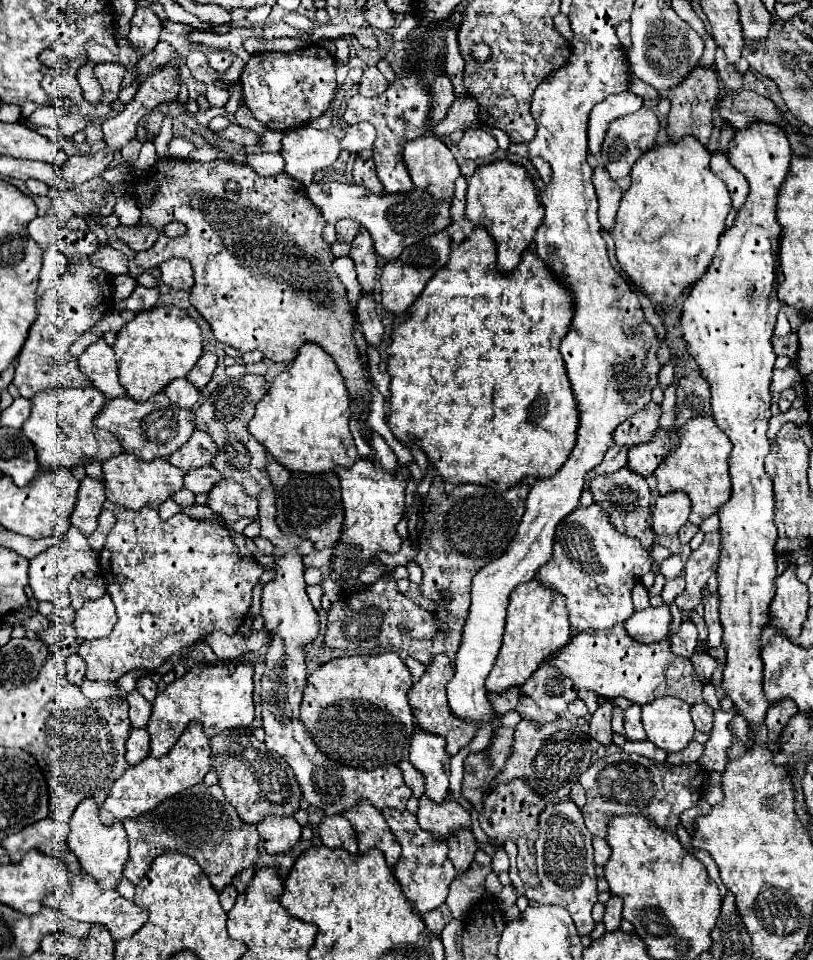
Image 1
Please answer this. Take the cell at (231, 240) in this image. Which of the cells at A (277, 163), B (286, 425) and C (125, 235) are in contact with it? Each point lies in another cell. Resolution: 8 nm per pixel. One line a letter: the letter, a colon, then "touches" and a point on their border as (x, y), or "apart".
A: touches (260, 174)
B: touches (333, 362)
C: touches (155, 241)

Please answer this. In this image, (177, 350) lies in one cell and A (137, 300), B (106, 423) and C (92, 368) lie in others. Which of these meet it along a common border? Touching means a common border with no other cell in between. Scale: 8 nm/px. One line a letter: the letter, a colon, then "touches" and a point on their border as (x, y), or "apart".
A: touches (146, 309)
B: touches (144, 400)
C: touches (118, 372)

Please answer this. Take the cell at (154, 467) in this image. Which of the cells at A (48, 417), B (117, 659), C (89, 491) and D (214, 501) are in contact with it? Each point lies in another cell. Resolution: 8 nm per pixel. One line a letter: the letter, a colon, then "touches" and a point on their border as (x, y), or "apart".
A: touches (112, 456)
B: touches (140, 508)
C: touches (104, 489)
D: apart

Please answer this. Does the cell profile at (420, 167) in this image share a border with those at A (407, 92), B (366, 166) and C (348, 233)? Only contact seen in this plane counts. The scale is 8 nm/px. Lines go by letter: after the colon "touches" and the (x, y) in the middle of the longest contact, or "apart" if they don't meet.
A: touches (403, 159)
B: apart
C: apart

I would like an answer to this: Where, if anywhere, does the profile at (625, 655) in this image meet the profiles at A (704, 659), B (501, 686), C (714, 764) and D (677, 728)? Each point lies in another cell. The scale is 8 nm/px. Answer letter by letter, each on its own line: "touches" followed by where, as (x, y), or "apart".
A: touches (696, 672)
B: touches (558, 650)
C: touches (713, 722)
D: touches (677, 698)

